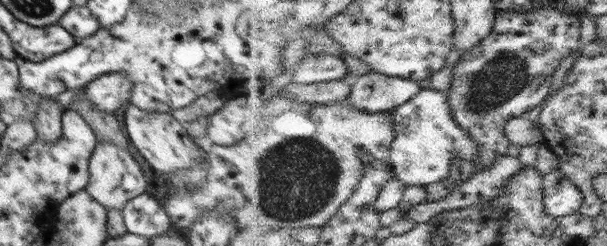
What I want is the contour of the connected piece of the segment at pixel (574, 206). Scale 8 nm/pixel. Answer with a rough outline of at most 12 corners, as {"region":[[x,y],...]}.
{"region":[[562,168],[547,175],[544,202],[557,217],[578,212],[584,191]]}

